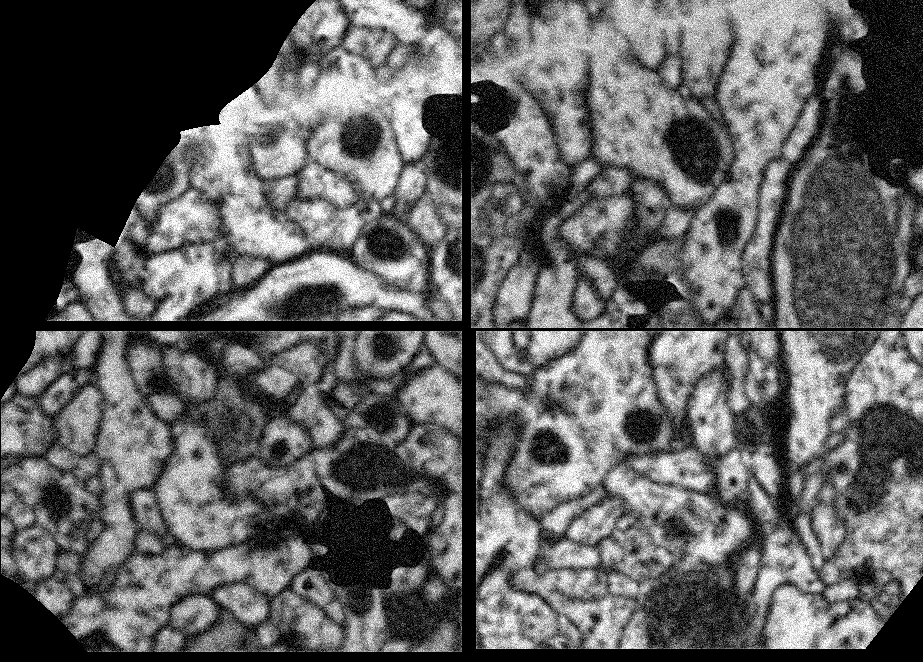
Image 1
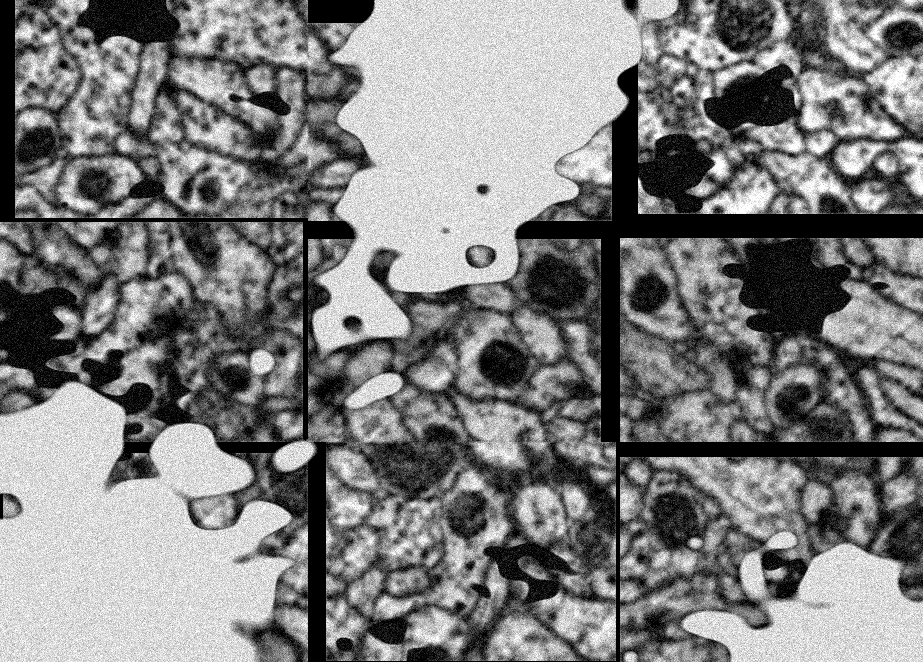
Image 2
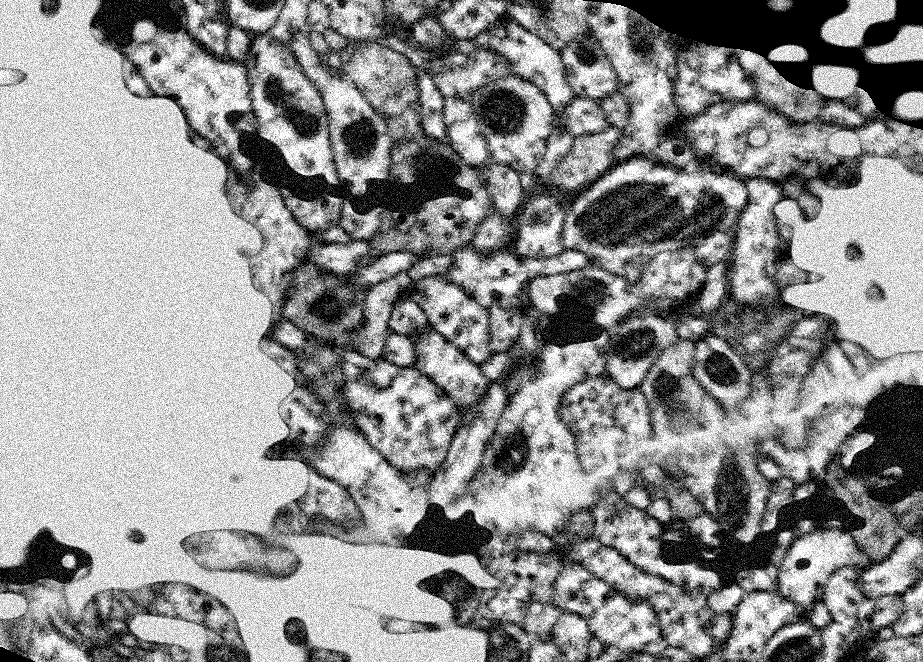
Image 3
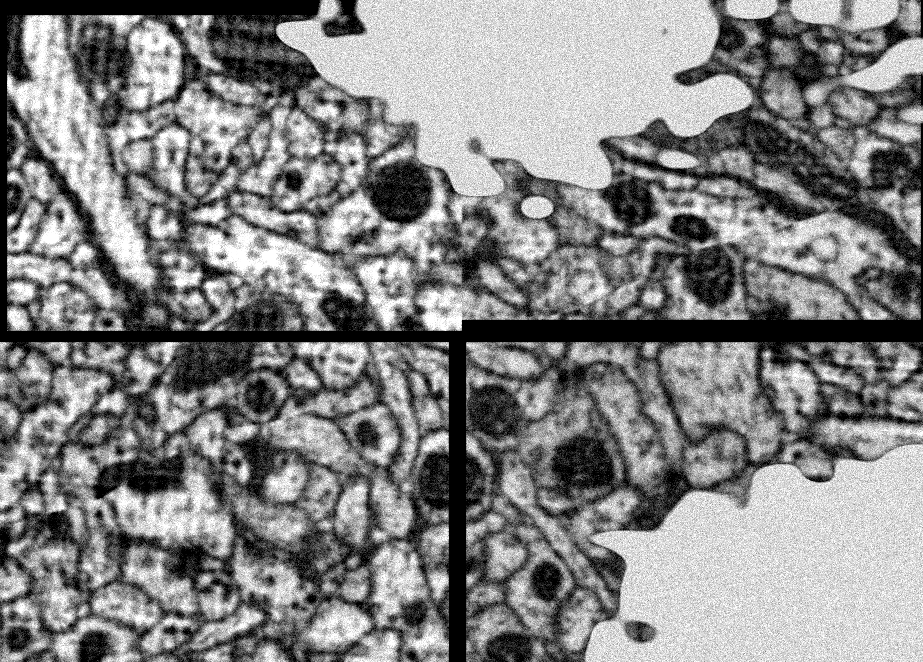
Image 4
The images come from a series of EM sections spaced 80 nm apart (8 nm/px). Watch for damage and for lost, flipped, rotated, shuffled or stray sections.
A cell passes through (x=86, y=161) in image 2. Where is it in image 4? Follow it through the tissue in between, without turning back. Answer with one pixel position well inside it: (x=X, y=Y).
(x=375, y=432)

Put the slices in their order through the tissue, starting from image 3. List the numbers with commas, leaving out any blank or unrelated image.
3, 2, 1, 4

